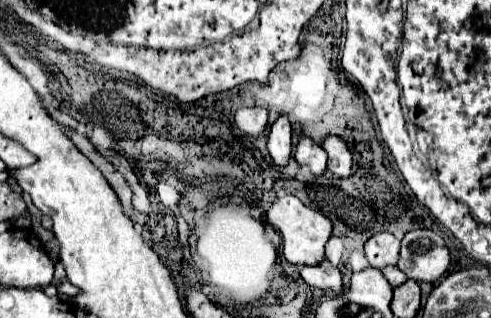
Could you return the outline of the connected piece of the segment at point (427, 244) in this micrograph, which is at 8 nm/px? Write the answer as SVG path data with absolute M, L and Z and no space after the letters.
M426 228L410 230L402 238L398 268L416 282L434 282L450 266L450 252L444 240Z

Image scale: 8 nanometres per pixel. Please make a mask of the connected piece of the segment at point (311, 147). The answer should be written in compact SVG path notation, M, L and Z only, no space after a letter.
M302 134L294 152L294 158L298 164L308 164L310 170L320 176L326 170L326 152L320 148L318 142L314 142L310 136Z

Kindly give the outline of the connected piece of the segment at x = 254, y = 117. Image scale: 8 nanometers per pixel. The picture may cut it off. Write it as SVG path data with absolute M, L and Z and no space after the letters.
M238 108L236 110L236 126L248 134L258 136L268 124L268 110L266 108Z

